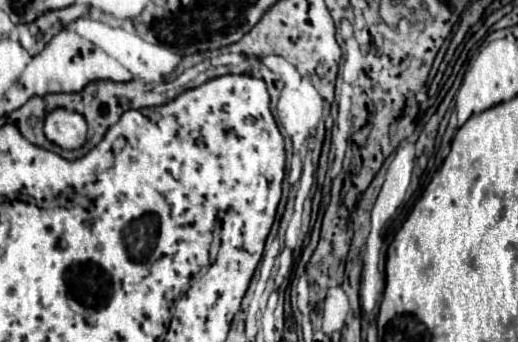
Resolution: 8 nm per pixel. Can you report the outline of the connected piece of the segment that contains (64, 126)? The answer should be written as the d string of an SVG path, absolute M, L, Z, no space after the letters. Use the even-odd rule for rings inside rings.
M56 108L46 116L44 134L64 150L76 150L86 142L86 120L82 114Z

